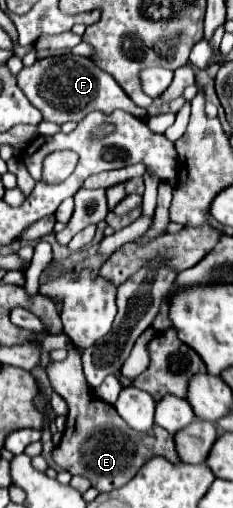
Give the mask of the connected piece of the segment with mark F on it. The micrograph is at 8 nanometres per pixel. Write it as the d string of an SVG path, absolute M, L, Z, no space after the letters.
M64 54L64 56L36 60L34 66L22 68L16 80L18 80L20 90L42 112L46 122L54 122L54 124L64 124L70 120L78 122L92 110L110 114L116 108L130 112L132 116L138 116L140 120L148 118L146 108L132 104L132 100L128 98L128 94L124 94L124 90L116 84L116 80L108 76L108 72L94 66L92 60L86 56Z

